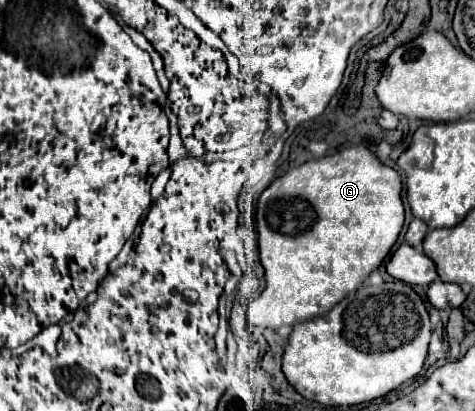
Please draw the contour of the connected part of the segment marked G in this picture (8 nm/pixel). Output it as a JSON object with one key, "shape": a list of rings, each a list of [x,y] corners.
{"shape":[[[350,146],[350,148],[342,148],[338,150],[336,154],[332,156],[324,156],[320,160],[310,160],[302,166],[296,166],[292,170],[288,170],[284,176],[276,178],[260,196],[260,210],[258,210],[258,244],[260,244],[260,260],[262,260],[262,266],[268,266],[268,286],[262,290],[260,296],[252,298],[250,306],[248,306],[248,312],[246,312],[246,320],[250,326],[254,328],[280,328],[282,324],[298,324],[298,322],[304,322],[304,320],[310,320],[310,318],[318,318],[318,316],[324,316],[332,306],[336,306],[348,292],[356,290],[364,280],[366,276],[376,270],[382,260],[388,256],[388,252],[392,250],[400,230],[402,230],[402,224],[404,224],[404,206],[402,206],[402,200],[400,200],[400,192],[402,192],[402,180],[400,180],[400,174],[390,168],[390,166],[384,166],[366,146]]]}

